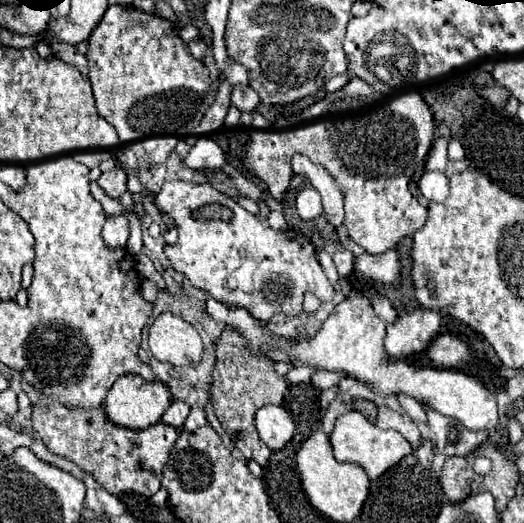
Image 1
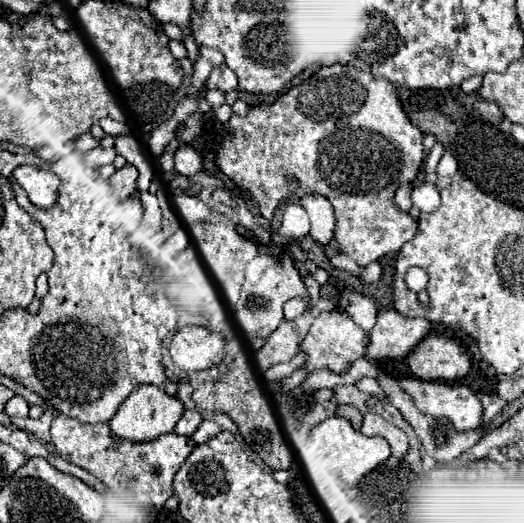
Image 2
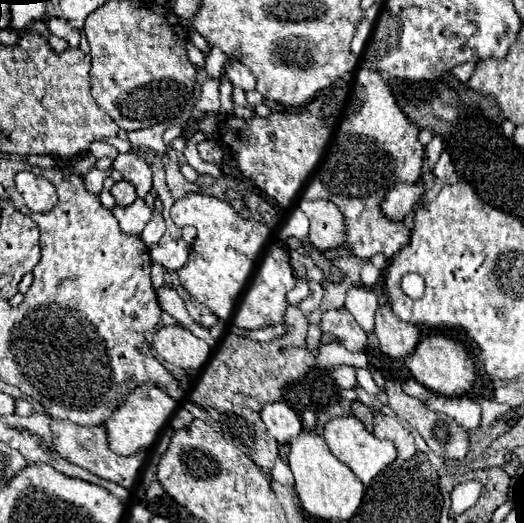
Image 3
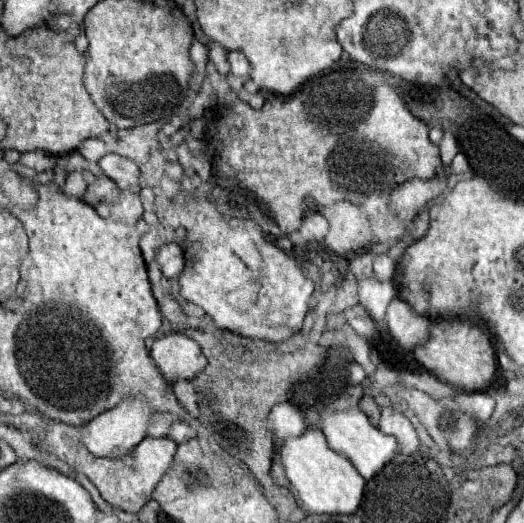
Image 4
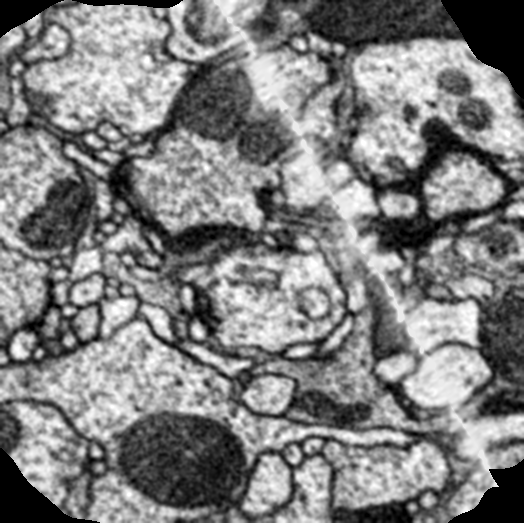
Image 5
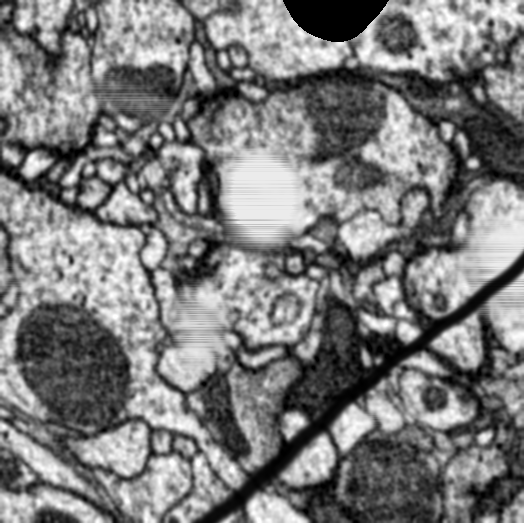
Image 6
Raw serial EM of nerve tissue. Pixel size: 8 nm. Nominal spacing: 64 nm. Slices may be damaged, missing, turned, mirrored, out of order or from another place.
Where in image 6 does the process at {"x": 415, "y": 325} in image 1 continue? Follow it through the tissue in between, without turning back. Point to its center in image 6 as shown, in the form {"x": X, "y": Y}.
{"x": 410, "y": 334}

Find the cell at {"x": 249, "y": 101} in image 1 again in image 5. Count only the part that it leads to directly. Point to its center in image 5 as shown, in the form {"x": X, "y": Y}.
{"x": 110, "y": 132}

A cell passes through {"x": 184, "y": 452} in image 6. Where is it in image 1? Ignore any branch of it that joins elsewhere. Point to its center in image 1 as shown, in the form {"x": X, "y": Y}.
{"x": 196, "y": 420}

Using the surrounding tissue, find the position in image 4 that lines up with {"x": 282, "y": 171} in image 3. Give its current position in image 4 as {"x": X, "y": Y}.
{"x": 269, "y": 162}

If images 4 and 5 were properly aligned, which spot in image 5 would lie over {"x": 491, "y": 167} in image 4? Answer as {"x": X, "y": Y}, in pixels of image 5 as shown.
{"x": 365, "y": 33}

